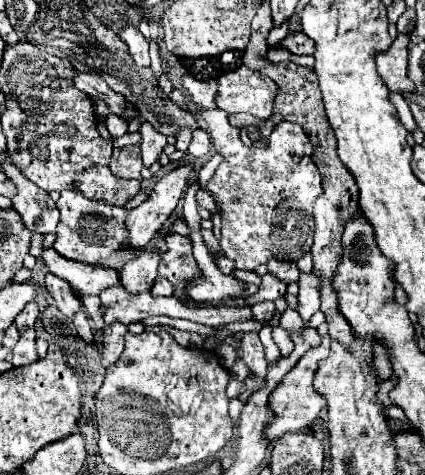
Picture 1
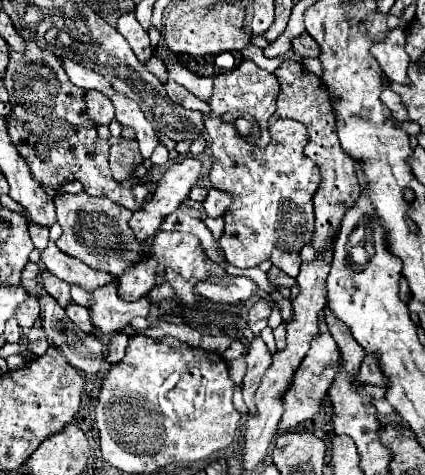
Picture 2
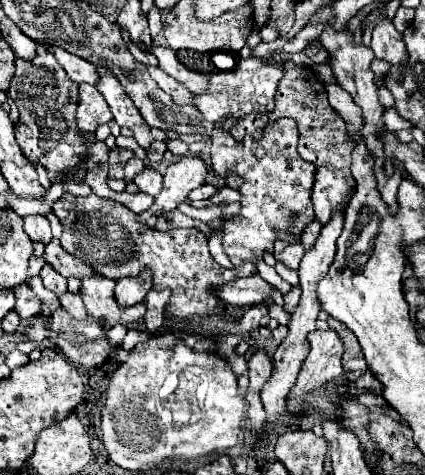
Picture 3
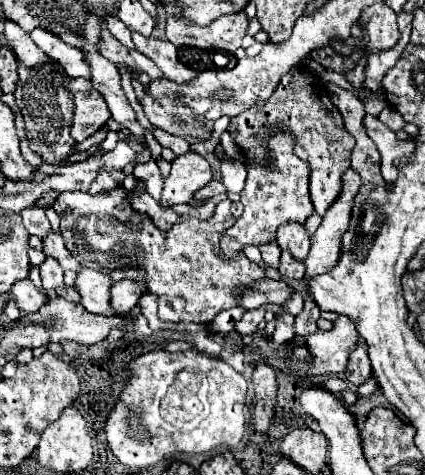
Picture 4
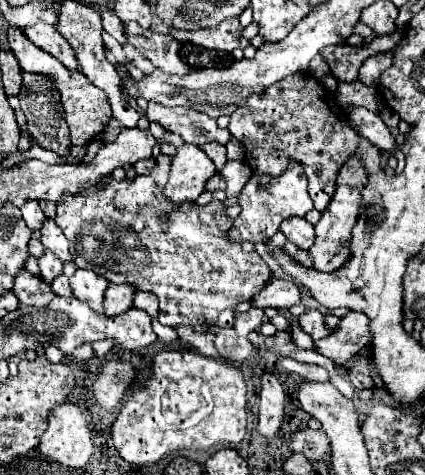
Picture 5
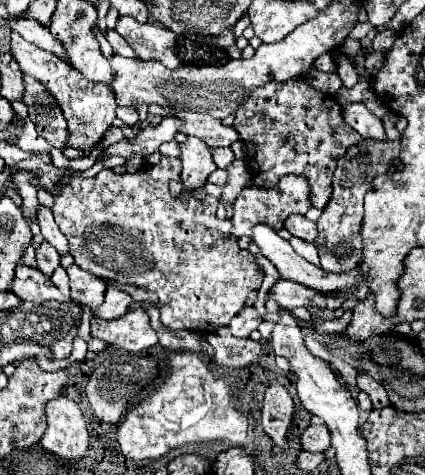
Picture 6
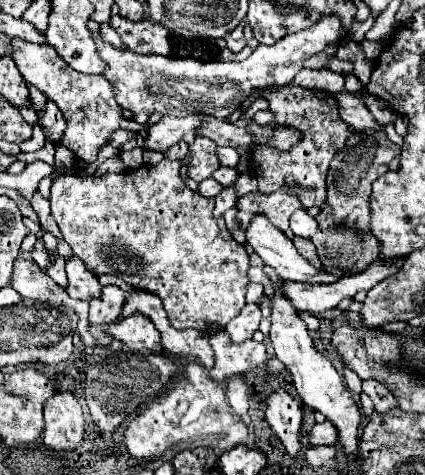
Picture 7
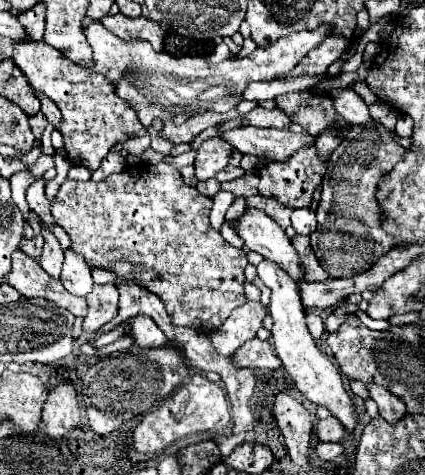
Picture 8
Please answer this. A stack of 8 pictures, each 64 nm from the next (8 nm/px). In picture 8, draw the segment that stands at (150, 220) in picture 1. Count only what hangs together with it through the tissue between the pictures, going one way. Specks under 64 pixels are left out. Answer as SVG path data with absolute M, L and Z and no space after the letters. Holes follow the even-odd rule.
M214 136L202 142L202 146L196 152L196 178L208 180L214 178L220 170L224 170L230 164L234 146L228 144L224 138Z

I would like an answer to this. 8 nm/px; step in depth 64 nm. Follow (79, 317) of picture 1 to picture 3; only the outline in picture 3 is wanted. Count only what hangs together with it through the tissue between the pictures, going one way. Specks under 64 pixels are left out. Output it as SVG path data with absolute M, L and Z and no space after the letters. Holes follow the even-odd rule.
M64 292L64 294L60 294L60 304L62 304L64 308L68 308L68 310L72 312L72 316L84 316L84 314L86 314L80 296L74 294L74 292Z

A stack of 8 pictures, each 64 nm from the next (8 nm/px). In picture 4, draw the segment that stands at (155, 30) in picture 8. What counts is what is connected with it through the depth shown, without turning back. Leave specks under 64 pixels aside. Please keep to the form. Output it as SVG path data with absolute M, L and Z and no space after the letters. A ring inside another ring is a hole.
M132 32L132 40L134 40L136 50L146 54L150 60L154 60L154 64L162 70L162 74L166 78L170 78L174 82L186 82L186 80L198 76L198 72L194 68L180 62L178 48L172 42L144 36L140 32Z

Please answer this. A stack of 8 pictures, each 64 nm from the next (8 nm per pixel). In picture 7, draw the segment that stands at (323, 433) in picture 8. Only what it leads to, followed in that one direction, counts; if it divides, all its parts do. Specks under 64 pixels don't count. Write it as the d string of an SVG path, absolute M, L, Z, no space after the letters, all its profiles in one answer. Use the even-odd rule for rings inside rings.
M324 420L320 424L314 424L308 440L312 446L320 446L320 444L334 446L338 442L338 432L336 432L336 428L332 428L330 420Z

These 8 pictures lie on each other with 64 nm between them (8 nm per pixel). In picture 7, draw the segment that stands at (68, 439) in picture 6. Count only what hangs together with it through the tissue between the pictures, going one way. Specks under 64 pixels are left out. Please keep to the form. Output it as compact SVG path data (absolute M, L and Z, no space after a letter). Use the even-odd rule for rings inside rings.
M58 390L44 404L44 444L54 450L76 450L84 438L83 411L72 392Z

